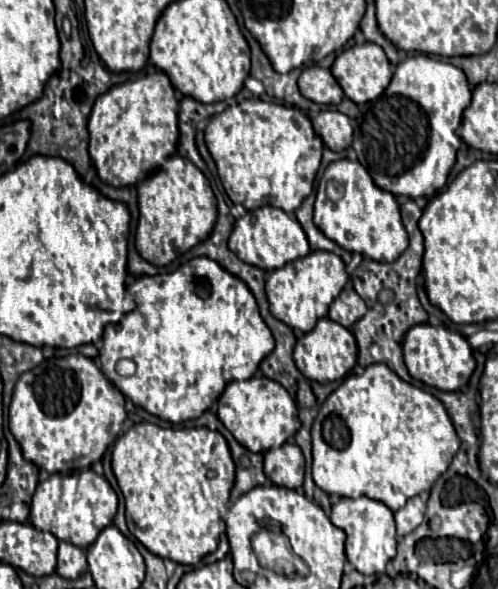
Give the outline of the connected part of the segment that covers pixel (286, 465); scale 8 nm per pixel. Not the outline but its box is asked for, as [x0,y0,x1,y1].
[265,443,305,489]

